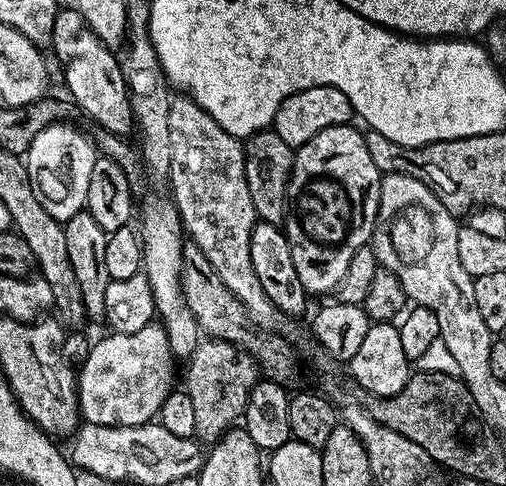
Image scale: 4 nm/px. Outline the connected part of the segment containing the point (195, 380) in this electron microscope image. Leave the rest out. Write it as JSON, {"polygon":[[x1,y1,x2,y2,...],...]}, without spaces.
{"polygon":[[202,338,196,349,187,357,189,368,185,371,183,390,191,397,195,413,195,438,202,445,212,445,233,423,245,414,247,397,259,382,259,364,242,347,231,345,222,339]]}

